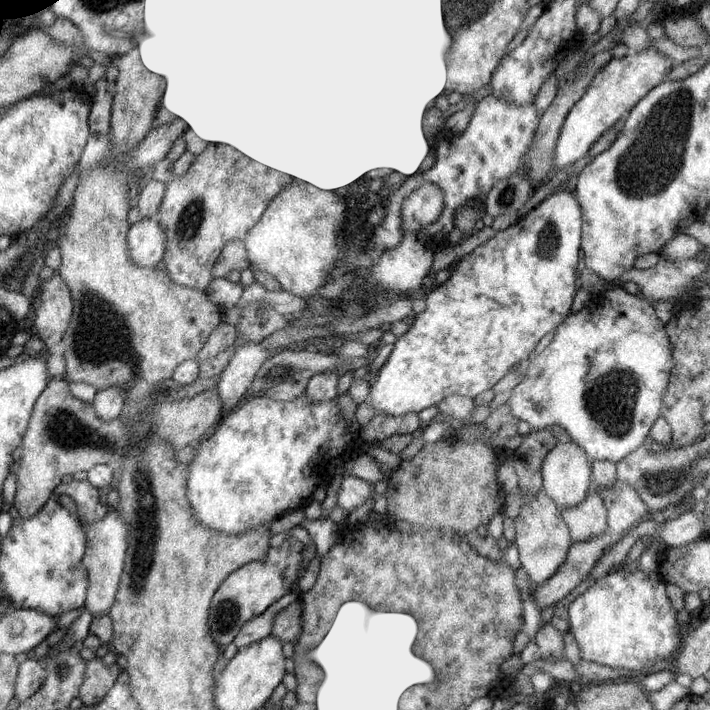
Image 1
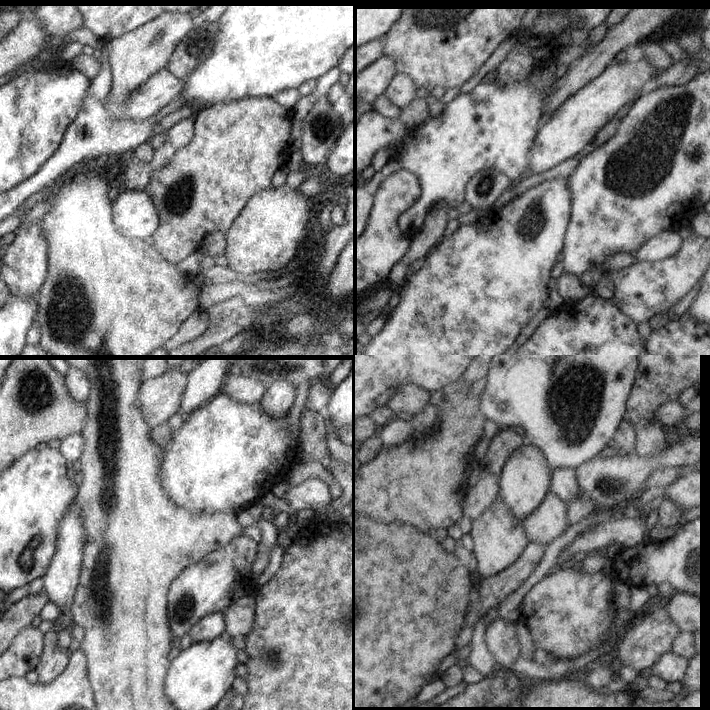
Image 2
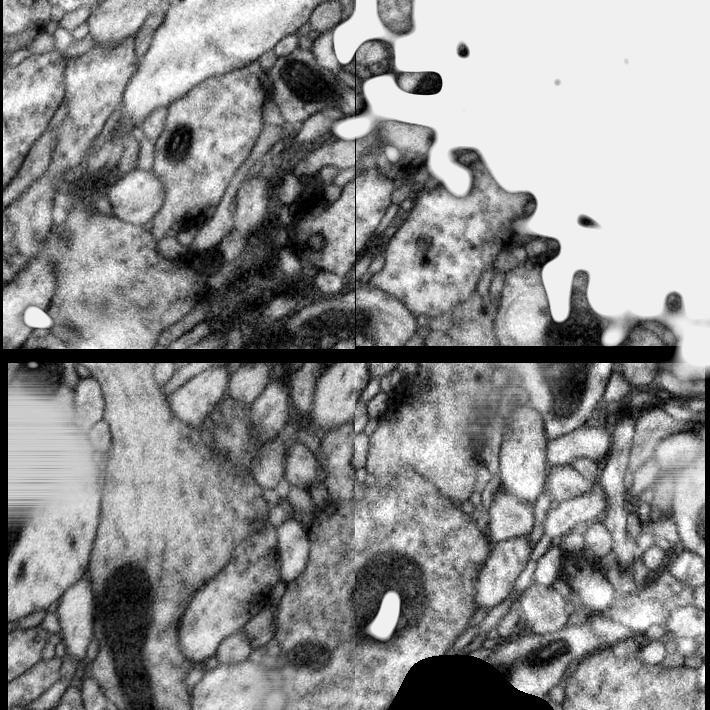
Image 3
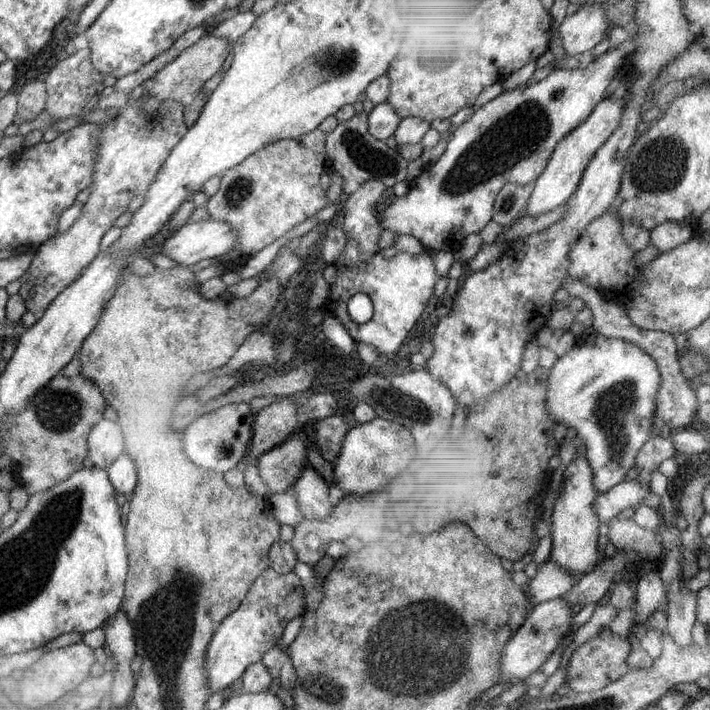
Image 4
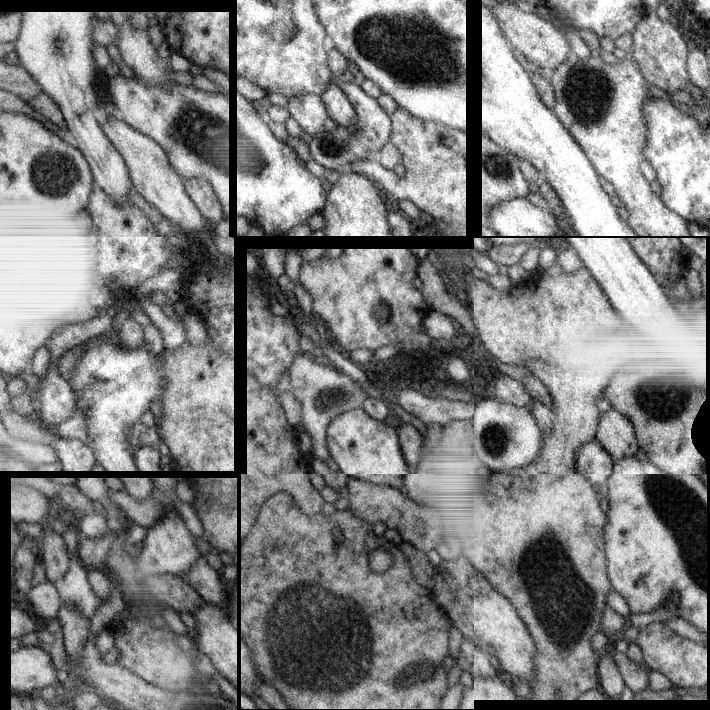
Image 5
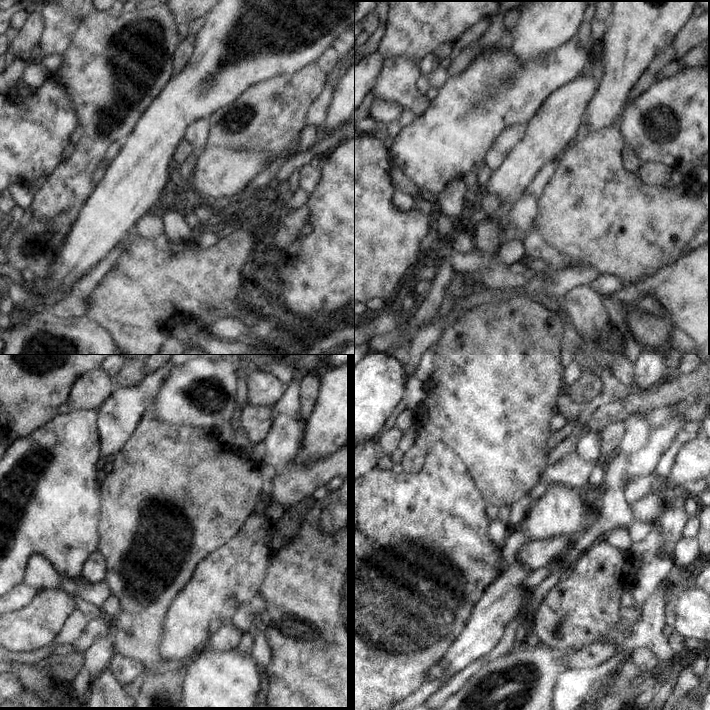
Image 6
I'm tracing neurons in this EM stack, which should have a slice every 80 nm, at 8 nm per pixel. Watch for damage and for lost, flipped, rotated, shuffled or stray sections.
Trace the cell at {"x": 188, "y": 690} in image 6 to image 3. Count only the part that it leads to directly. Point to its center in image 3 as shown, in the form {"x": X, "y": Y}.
{"x": 228, "y": 699}

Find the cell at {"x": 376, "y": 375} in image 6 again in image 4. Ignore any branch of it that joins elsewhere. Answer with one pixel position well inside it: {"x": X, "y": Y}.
{"x": 375, "y": 454}

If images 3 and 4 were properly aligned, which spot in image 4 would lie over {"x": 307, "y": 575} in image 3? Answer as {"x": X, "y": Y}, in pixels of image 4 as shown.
{"x": 330, "y": 611}

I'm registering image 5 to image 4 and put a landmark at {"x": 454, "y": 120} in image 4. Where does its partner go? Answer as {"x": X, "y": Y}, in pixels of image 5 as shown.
{"x": 258, "y": 96}

